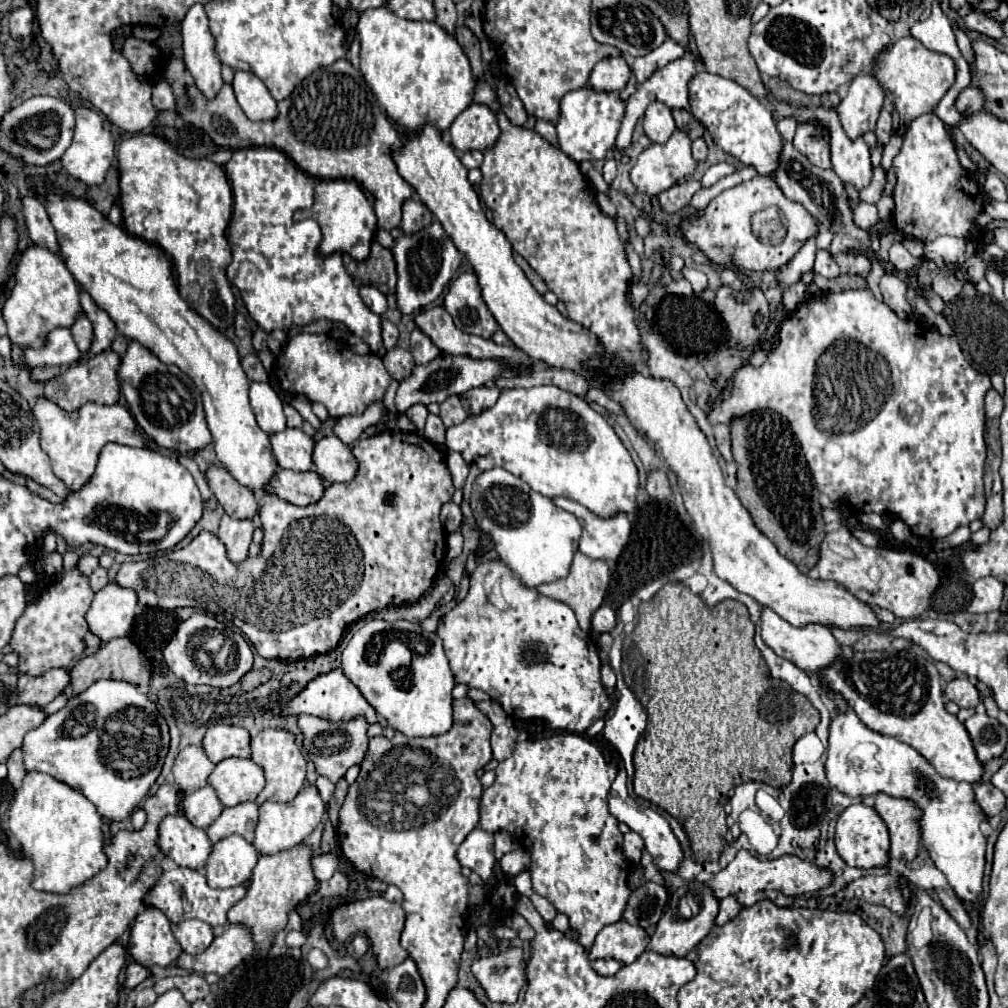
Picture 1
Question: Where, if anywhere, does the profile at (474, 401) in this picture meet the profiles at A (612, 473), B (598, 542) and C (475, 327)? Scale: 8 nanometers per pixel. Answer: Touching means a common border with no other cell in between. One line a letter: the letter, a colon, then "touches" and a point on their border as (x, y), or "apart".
A: touches (488, 408)
B: apart
C: apart

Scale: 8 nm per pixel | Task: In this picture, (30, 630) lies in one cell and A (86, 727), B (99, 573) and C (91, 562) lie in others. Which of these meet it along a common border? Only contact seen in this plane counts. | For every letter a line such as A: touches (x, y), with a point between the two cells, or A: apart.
A: apart
B: touches (89, 585)
C: touches (80, 572)

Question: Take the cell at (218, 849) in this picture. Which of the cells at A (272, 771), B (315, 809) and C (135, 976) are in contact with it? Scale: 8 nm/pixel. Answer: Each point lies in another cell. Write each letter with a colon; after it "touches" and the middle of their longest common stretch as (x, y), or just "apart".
A: apart
B: touches (255, 848)
C: apart

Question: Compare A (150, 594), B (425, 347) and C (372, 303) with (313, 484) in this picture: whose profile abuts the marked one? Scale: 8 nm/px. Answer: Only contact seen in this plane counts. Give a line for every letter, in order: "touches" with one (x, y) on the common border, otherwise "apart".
A: touches (295, 503)
B: apart
C: apart

